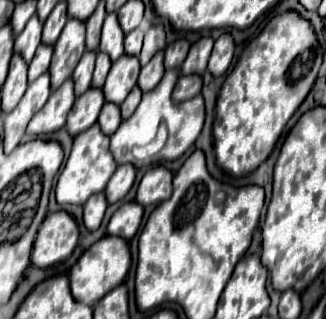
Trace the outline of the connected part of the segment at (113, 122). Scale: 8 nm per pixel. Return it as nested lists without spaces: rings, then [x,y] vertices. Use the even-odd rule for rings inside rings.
[[[107,102],[107,104],[103,106],[103,110],[101,110],[101,114],[99,114],[97,124],[101,126],[101,132],[103,132],[103,134],[111,136],[111,134],[113,134],[113,132],[119,128],[119,124],[121,124],[119,106],[115,106],[115,104]]]

